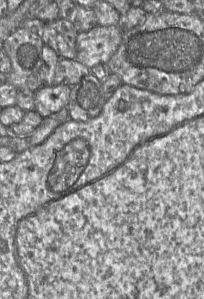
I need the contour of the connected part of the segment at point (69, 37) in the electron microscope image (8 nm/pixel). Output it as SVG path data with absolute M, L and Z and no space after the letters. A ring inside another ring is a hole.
M58 18L45 23L40 36L44 44L50 46L60 58L75 59L78 33L71 20Z

